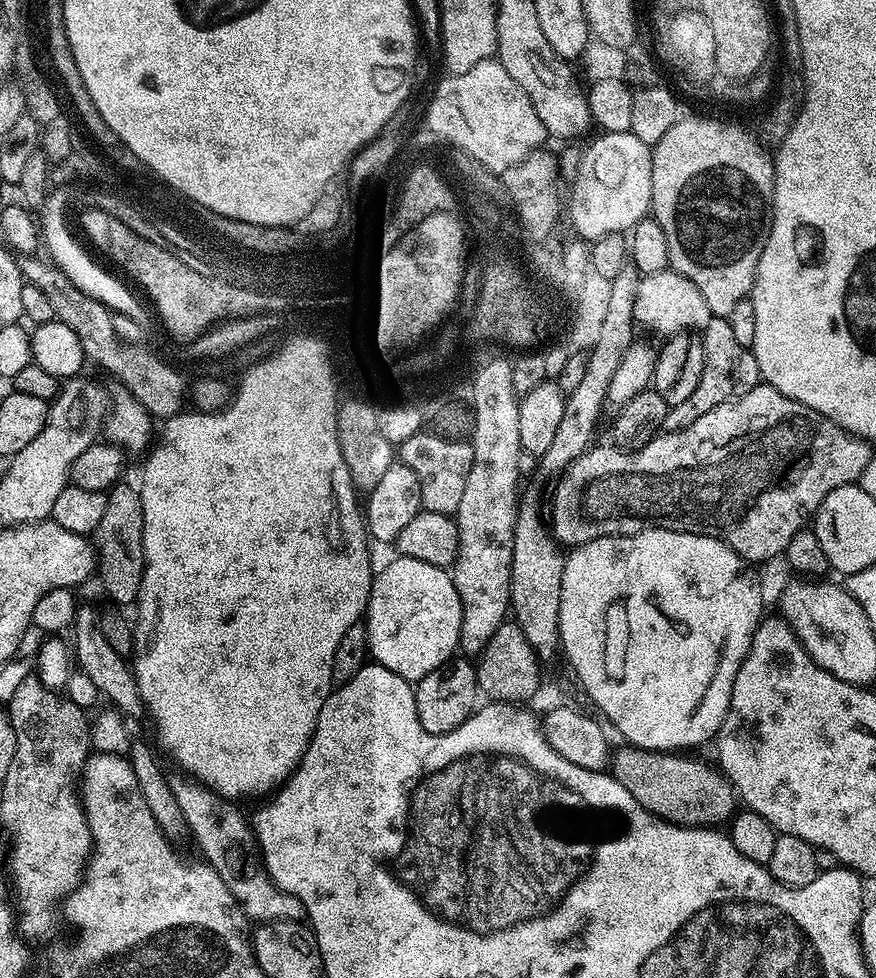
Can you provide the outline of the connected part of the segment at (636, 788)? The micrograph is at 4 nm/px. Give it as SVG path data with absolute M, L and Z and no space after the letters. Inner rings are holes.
M629 743L623 747L611 753L611 775L634 794L638 806L645 808L651 816L686 828L720 826L723 820L724 823L731 821L738 808L738 797L723 771L695 760L692 754L677 754L672 750L658 752Z

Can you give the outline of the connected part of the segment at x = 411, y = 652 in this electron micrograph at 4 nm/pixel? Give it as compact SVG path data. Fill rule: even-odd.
M401 555L393 559L375 573L368 595L368 651L375 663L394 670L403 680L415 682L457 655L462 602L443 567Z

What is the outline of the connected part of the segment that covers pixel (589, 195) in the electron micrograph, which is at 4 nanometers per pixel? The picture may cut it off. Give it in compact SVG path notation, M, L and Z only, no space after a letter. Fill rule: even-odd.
M605 132L599 133L600 137L585 150L580 156L580 165L576 168L576 181L572 184L572 197L566 200L566 216L572 219L572 224L576 227L575 234L577 237L583 238L585 241L591 242L602 238L606 234L614 234L615 232L627 233L639 220L643 220L649 215L652 207L652 148L646 142L642 142L641 138L635 136L633 132Z

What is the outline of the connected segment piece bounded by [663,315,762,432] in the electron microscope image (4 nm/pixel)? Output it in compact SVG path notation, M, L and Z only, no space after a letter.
M726 316L710 317L698 339L704 359L702 378L698 378L698 387L694 389L694 394L686 398L686 402L678 402L669 407L663 427L665 432L677 432L698 422L698 418L702 418L702 414L710 414L714 406L722 406L722 402L730 402L737 400L742 394L750 394L750 390L754 390L754 386L761 383L760 367L755 354L751 348L736 341L734 329Z

